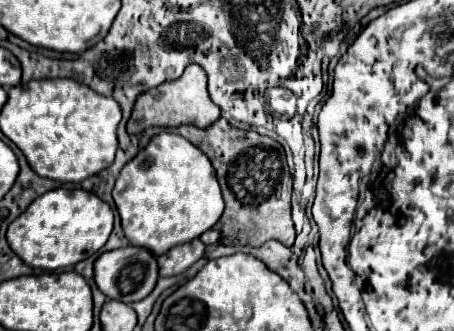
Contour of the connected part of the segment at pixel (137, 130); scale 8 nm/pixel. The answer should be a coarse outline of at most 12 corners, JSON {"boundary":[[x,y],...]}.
{"boundary":[[201,66],[137,96],[129,134],[211,126],[221,116]]}

